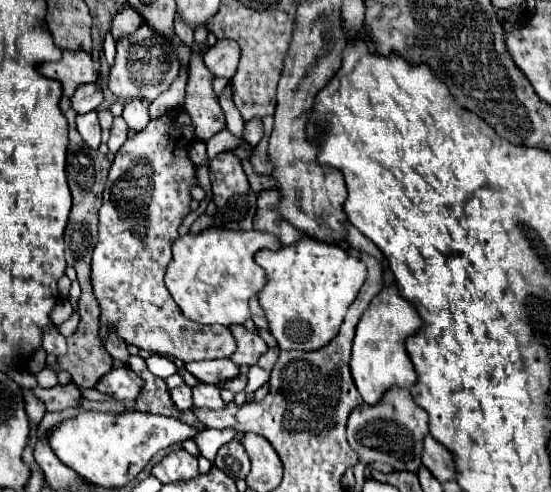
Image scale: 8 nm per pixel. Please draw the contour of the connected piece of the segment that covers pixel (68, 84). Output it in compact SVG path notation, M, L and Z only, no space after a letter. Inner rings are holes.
M65 50L59 62L43 62L39 64L39 72L47 78L59 80L63 84L63 94L71 98L73 90L79 84L97 80L97 64L83 50Z

